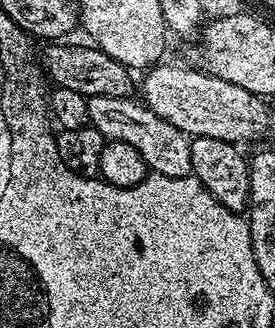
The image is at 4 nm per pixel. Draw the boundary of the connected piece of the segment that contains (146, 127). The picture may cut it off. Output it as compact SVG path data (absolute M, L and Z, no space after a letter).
M91 96L87 102L91 126L101 132L104 140L132 144L145 159L150 172L170 177L186 177L191 173L192 138L173 127L173 123L165 123L165 119L158 117L147 105L131 97L119 96Z

